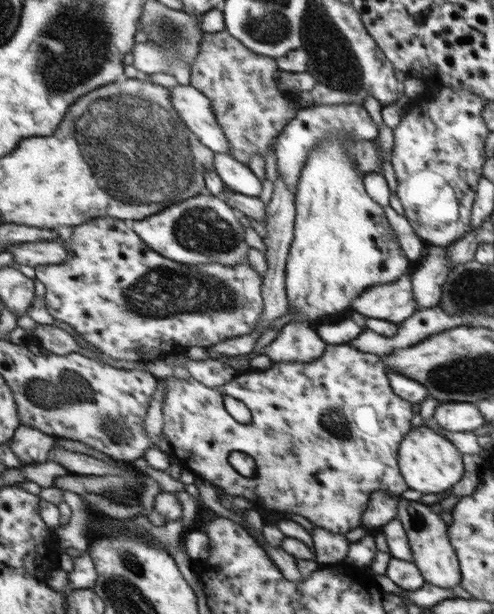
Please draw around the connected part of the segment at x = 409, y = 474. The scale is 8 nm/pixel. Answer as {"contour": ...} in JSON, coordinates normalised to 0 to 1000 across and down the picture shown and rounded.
{"contour":[[[862,692],[836,695],[832,705],[820,710],[810,725],[810,769],[828,796],[840,796],[856,805],[893,803],[913,798],[913,793],[937,774],[937,751],[933,735],[905,710],[868,699]]]}

